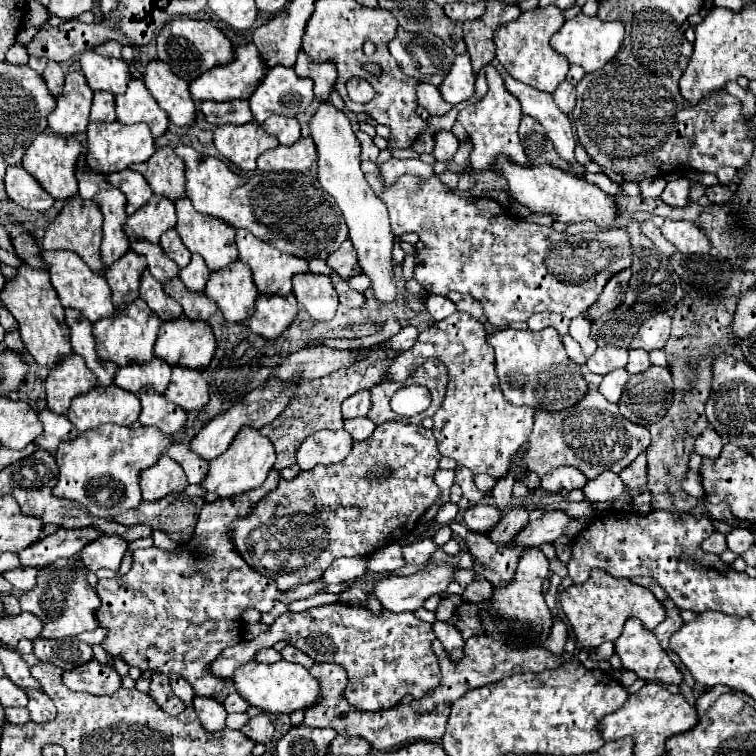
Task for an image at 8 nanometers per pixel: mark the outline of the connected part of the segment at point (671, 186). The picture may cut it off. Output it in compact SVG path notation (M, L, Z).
M678 178L678 180L672 180L666 184L660 198L672 208L684 208L688 204L688 194L690 194L690 180Z

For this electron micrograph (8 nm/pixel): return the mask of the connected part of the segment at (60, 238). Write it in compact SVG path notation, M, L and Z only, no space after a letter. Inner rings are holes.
M78 194L72 196L66 206L58 212L44 234L44 250L72 250L76 252L94 272L100 274L100 240L102 240L102 212L94 200L82 200Z

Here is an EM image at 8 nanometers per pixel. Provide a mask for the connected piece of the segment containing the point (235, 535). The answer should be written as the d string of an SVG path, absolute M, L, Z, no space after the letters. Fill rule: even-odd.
M390 420L376 426L372 436L364 442L354 442L352 452L340 464L316 466L310 472L300 472L294 480L280 480L278 488L264 496L250 516L234 520L230 526L230 540L234 540L234 548L238 548L238 554L246 564L250 564L254 572L272 578L278 588L288 590L298 584L314 582L324 574L334 558L368 556L386 544L404 540L416 528L418 518L440 494L432 478L440 458L432 430L426 430L422 424ZM378 472L388 472L388 480L374 480Z

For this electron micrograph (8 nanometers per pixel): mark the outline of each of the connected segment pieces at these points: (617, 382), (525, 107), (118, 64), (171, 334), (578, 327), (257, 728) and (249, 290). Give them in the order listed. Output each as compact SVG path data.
M626 368L614 370L614 372L610 372L610 374L604 376L604 380L602 380L600 386L598 386L598 392L604 394L606 400L610 400L610 402L616 404L616 402L620 400L620 394L622 394L624 386L626 386L626 380L628 380Z
M498 66L498 72L502 74L506 88L520 100L522 104L522 114L534 116L546 130L548 138L552 140L556 152L560 158L564 158L570 164L572 174L584 174L586 168L576 162L574 158L574 148L576 148L576 138L572 132L570 118L556 108L552 94L548 92L538 92L536 88L530 88L518 80L514 80L502 66Z
M88 50L80 58L80 66L92 90L104 90L112 94L126 92L130 80L130 68L124 60L100 56L94 50Z
M184 314L178 320L164 322L162 328L158 330L158 340L154 344L154 356L166 360L170 366L184 366L192 370L204 370L210 364L214 350L216 350L216 338L208 322L190 320Z
M580 316L580 318L574 318L572 324L570 324L570 336L582 346L582 352L588 356L592 352L596 352L596 342L590 334L590 320Z
M258 714L258 716L250 718L240 730L242 730L242 734L246 734L248 738L252 738L260 744L268 744L274 734L274 726L266 714Z
M236 260L222 272L212 272L204 294L214 300L228 322L244 322L254 312L258 290L250 276L250 268Z

